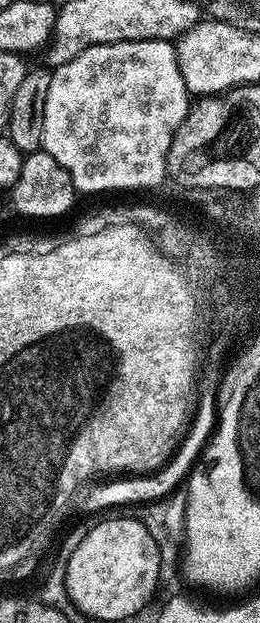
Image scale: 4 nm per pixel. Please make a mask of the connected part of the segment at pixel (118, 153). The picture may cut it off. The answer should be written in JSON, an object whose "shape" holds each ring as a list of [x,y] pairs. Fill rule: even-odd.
{"shape":[[[125,40],[115,44],[97,44],[84,50],[76,58],[57,65],[50,73],[48,102],[44,102],[44,134],[41,151],[52,154],[72,178],[75,189],[82,192],[118,192],[121,188],[154,188],[162,179],[167,179],[166,155],[172,144],[176,130],[181,126],[187,113],[190,112],[192,94],[184,86],[180,74],[178,53],[175,45],[169,40]]]}

